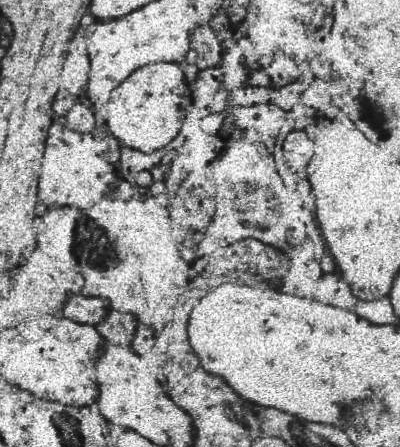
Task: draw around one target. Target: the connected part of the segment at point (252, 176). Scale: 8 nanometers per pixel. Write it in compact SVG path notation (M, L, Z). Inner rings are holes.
M262 102L262 104L254 104L254 106L234 106L228 104L224 110L224 118L222 118L222 130L226 134L226 146L224 150L216 156L214 162L210 162L210 170L208 170L208 180L216 190L216 210L214 210L214 218L210 222L210 226L204 230L202 242L196 248L196 256L206 256L212 254L214 250L228 246L232 242L238 242L242 238L252 238L252 240L260 240L268 246L276 246L280 250L288 248L290 244L290 226L288 226L288 192L286 186L276 170L274 164L274 148L276 148L276 138L280 128L286 122L286 112L280 110L274 102Z

